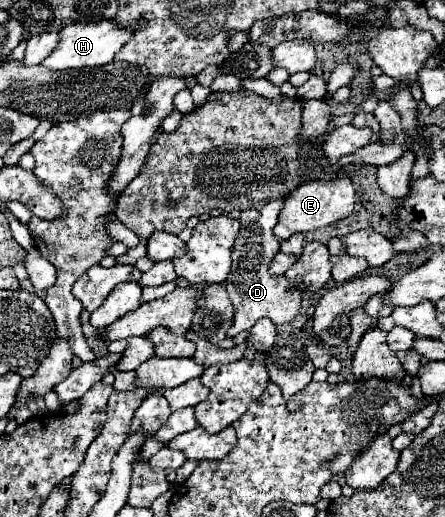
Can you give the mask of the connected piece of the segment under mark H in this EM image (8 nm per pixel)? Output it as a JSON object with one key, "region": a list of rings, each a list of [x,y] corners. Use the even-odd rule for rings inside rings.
{"region":[[[100,21],[100,23],[74,23],[70,27],[64,27],[60,31],[60,41],[56,49],[42,61],[44,67],[50,71],[68,71],[68,69],[84,69],[84,67],[102,67],[110,63],[116,55],[116,51],[130,39],[130,29],[118,29],[112,21]]]}

